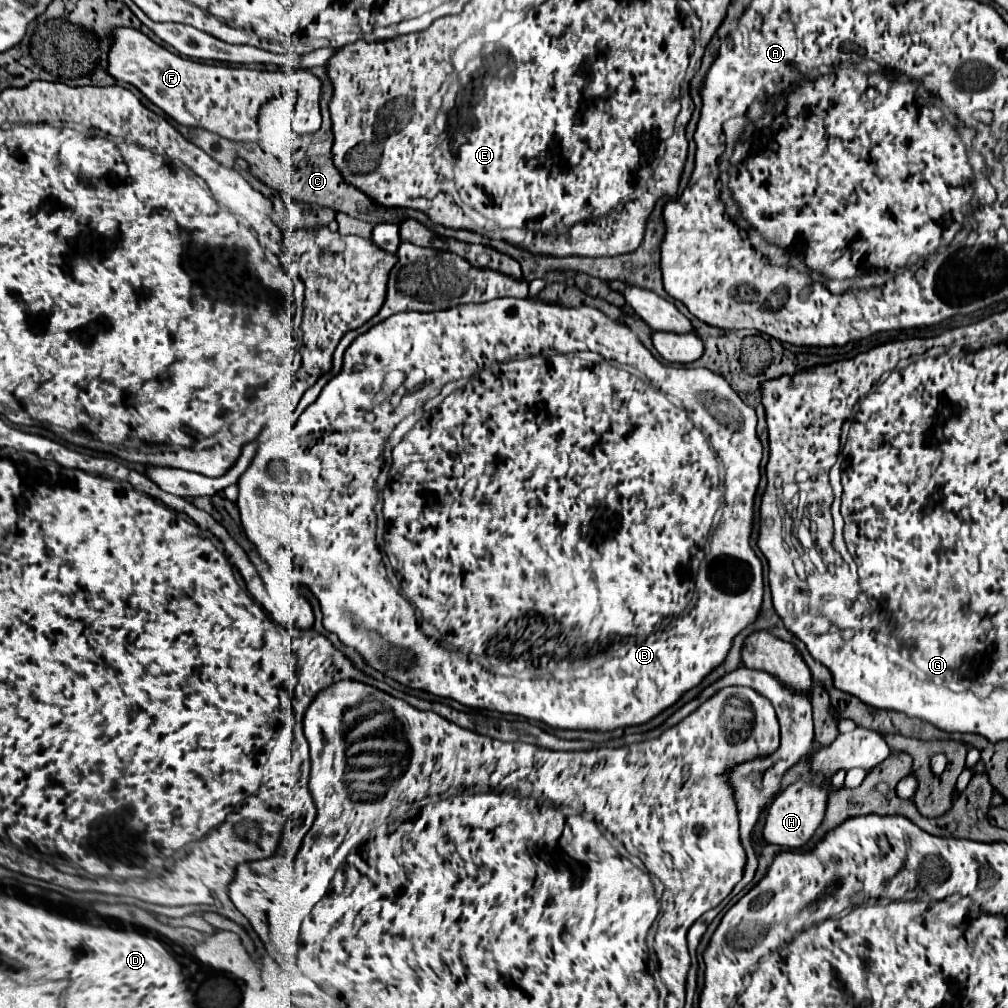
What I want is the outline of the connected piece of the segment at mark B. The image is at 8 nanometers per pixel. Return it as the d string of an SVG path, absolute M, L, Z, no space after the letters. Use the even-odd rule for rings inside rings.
M496 298L496 300L494 300L494 302L485 302L485 303L478 303L478 304L476 304L476 303L470 303L470 304L461 304L461 305L457 305L457 306L454 306L454 308L448 308L448 310L440 310L440 312L400 312L400 314L394 314L394 316L390 316L390 318L386 318L386 320L384 320L384 322L380 322L380 324L376 324L376 326L372 326L372 328L370 328L370 330L368 330L368 332L366 332L366 334L362 334L362 336L358 336L358 338L356 338L356 340L354 340L354 342L352 342L352 344L350 344L350 348L348 348L348 350L346 350L346 352L344 352L344 354L346 354L346 356L344 356L344 358L346 358L346 360L344 360L344 364L342 364L342 370L340 370L340 372L338 372L338 374L336 374L336 376L334 376L334 378L332 378L332 380L330 380L330 382L328 382L328 384L326 384L326 386L324 386L324 390L322 390L322 394L320 394L320 396L318 396L318 400L316 400L316 402L314 402L314 404L310 404L310 406L308 406L308 408L306 408L306 410L304 410L304 412L302 412L302 414L300 414L300 418L298 418L298 422L296 422L296 426L294 426L294 428L292 428L292 432L290 432L290 434L288 434L288 436L284 436L284 438L278 438L278 440L276 440L276 438L270 438L270 440L266 440L266 442L262 442L262 444L260 444L260 446L258 446L258 452L256 452L256 456L254 456L254 460L252 460L252 464L250 464L250 466L248 466L248 470L246 470L246 472L244 472L244 474L242 474L242 478L240 478L240 480L238 480L238 488L240 488L240 494L238 494L238 500L236 500L236 504L238 504L238 510L240 510L240 520L242 520L242 526L244 526L244 532L246 532L246 536L248 536L248 538L250 538L250 542L254 542L254 546L256 546L256 548L258 548L258 552L260 552L260 556L262 556L262 558L264 558L264 560L266 560L266 562L268 562L268 564L270 564L270 568L274 568L274 570L278 570L278 572L282 572L282 574L284 574L284 576L288 576L288 580L290 580L290 582L292 582L292 584L304 584L304 586L308 586L308 588L310 588L310 590L312 590L312 594L314 594L314 596L316 596L316 598L318 598L318 600L320 600L320 608L322 608L322 614L324 614L324 620L322 620L322 622L324 622L324 628L326 628L326 630L330 630L330 632L334 632L334 634L338 634L338 638L340 638L340 640L342 640L342 642L344 642L344 644L346 644L346 646L352 646L352 648L356 648L356 650L358 650L358 652L360 652L360 654L362 654L362 656L364 656L364 660L366 660L366 662L368 662L368 664L370 664L370 666L372 666L372 668L376 668L376 670L380 670L380 672L384 672L384 674L386 674L386 676L390 676L390 678L394 678L394 680L398 680L398 682L400 682L400 684L406 684L406 686L412 686L412 688L420 688L420 690L426 690L426 692L430 692L430 694L434 694L434 696L442 696L442 698L452 698L452 700L456 700L456 702L460 702L460 704L464 704L464 706L470 706L470 708L486 708L486 710L496 710L496 712L502 712L502 714L516 714L516 716L524 716L524 718L532 718L532 720L540 720L540 722L544 722L544 724L548 724L548 726L552 726L552 728L572 728L572 730L614 730L614 728L620 728L620 726L634 726L634 724L644 724L644 722L648 722L648 720L650 720L650 718L654 718L654 716L656 716L656 714L660 714L660 712L662 712L662 710L664 710L664 708L668 708L668 706L672 706L672 704L674 704L674 702L676 702L676 700L678 700L678 698L680 698L680 696L682 696L682 694L684 694L684 692L686 692L686 690L690 690L690 688L694 688L694 686L698 686L698 684L700 684L700 682L702 682L702 678L704 678L704 676L706 676L706 674L708 674L708 672L710 672L710 670L712 670L712 668L716 668L716 666L718 666L718 664L722 664L722 662L724 662L724 658L726 658L726 654L728 654L728 650L730 650L730 644L732 644L732 638L734 638L734 636L736 636L736 634L738 634L738 632L740 632L740 630L742 630L742 628L744 628L744 626L748 626L748 624L750 624L750 622L754 622L754 618L756 618L756 616L758 616L758 610L760 610L760 604L762 604L762 588L764 588L764 584L762 584L762 564L760 564L760 560L758 560L758 556L756 556L756 554L754 554L754 550L752 550L752 548L750 548L750 532L752 532L752 506L754 506L754 494L756 494L756 488L758 488L758 482L760 482L760 458L762 458L762 444L760 444L760 440L758 440L758 436L756 436L756 412L754 412L754 410L752 410L752 408L748 408L748 406L746 406L746 404L744 404L744 402L742 402L742 400L740 400L740 398L738 398L738 394L736 394L736 392L734 392L734 390L732 390L732 388L730 388L730 386L728 386L728 382L726 382L726 380L724 380L724 378L722 378L722 376L718 376L718 374L714 374L714 372L710 372L710 370L708 370L708 368L674 368L674 366L664 366L664 364L660 364L660 362L658 362L658 360L656 360L656 358L654 358L654 356L652 356L652 354L650 354L650 352L648 352L648 350L646 350L646 348L644 348L644 346L642 346L642 344L640 344L640 342L638 342L638 340L636 340L636 338L634 338L634 336L636 336L636 334L634 334L634 332L632 332L632 330L630 330L630 328L628 328L628 326L624 326L624 324L620 324L620 322L616 322L616 320L610 320L610 318L608 318L608 316L604 316L604 314L602 314L602 312L600 312L600 310L596 310L596 308L586 308L586 306L582 306L582 308L564 308L564 306L554 306L554 304L546 304L546 302L542 302L542 300L538 300L538 298L526 298L526 300L520 300L520 298ZM576 352L596 352L596 354L598 354L598 356L602 356L602 358L600 358L600 360L598 360L598 362L586 362L586 360L582 360L582 358L578 358L578 356L576 356ZM392 368L398 368L398 370L404 370L404 372L410 372L410 370L414 370L414 368L422 368L422 370L424 370L424 372L426 372L426 388L424 388L424 390L428 390L428 396L430 396L430 398L432 398L432 396L436 396L436 394L439 394L439 395L438 395L438 396L436 396L436 397L434 397L434 398L432 398L432 399L430 399L430 400L428 400L428 401L427 401L427 402L426 402L426 403L425 403L425 405L424 405L424 407L423 407L423 409L425 409L425 410L427 410L427 411L430 411L430 410L431 410L431 409L435 409L435 408L436 408L436 410L434 410L434 412L430 412L430 414L428 414L428 416L424 416L424 418L422 418L422 420L420 420L420 422L418 422L418 424L416 424L416 426L414 426L414 425L415 425L415 423L416 423L416 422L417 422L417 417L415 417L415 415L409 415L409 416L407 416L407 417L406 417L406 418L404 418L404 416L406 416L406 414L410 414L410 412L412 412L412 410L414 410L414 406L410 406L410 404L404 404L404 406L406 406L406 408L404 408L404 406L398 406L398 408L394 408L394 406L392 406L392 404L390 404L390 400L386 400L386 402L382 402L382 404L380 404L380 406L376 406L376 408L374 408L374 406L372 406L372 396L374 396L374 392L376 392L376 390L378 390L378 388L380 388L380 384L382 384L382 380L384 380L384 376L386 376L386 372L388 372L388 370L392 370ZM392 462L394 462L394 472L396 472L396 474L394 474L394 476L392 476L392 486L391 486L391 485L389 485L389 486L387 486L387 487L386 487L386 488L385 488L385 489L384 489L384 490L383 490L383 487L384 487L384 486L386 486L386 485L387 485L387 484L388 484L388 482L389 482L389 481L390 481L390 470L391 470L391 468L392 468L392 466L391 466L391 464L392 464ZM376 490L377 490L377 491L379 491L379 492L381 492L381 491L382 491L382 490L383 490L383 491L382 491L382 492L381 492L381 496L382 496L382 500L383 500L383 505L382 505L382 504L377 504L377 505L376 505L376 503L377 503L377 502L378 502L378 500L379 500L379 497L380 497L380 493L379 493L379 492L377 492L377 491L376 491ZM722 501L724 501L724 514L722 514L722 520L720 520L720 524L718 524L718 526L716 526L716 530L714 530L714 534L712 534L712 540L710 540L710 550L708 550L708 554L706 554L706 556L704 556L704 544L706 544L706 536L708 536L708 530L710 530L710 522L712 522L712 516L714 516L714 512L716 512L716 508L718 508L718 509L719 509L719 508L720 508L720 504L722 504ZM377 506L380 506L380 508L381 508L381 506L383 506L383 514L382 514L382 513L381 513L381 511L380 511L380 510L379 510L379 511L377 511L377 512L379 512L379 514L377 514L377 532L376 532L376 522L374 522L374 520L376 520L376 508L377 508ZM376 539L377 539L377 542L378 542L378 544L379 544L379 546L380 546L380 547L381 547L381 549L382 549L382 548L383 548L383 546L384 546L384 545L385 545L385 544L386 544L386 554L388 554L388 558L390 558L390 564L392 564L392 568L394 568L394 571L393 571L393 570L392 570L392 572L391 572L391 573L389 573L389 574L387 574L387 576L386 576L386 566L384 566L384 562L382 562L382 554L380 554L380 550L378 550L378 544L376 544ZM402 596L406 596L406 598L408 598L408 600L410 600L410 602L414 602L414 604L416 604L416 608L418 608L418 610L420 610L420 612L422 612L422 618L424 618L424 620L428 620L428 622L430 622L430 624L432 624L432 626L436 626L436 628L438 628L438 630L440 630L440 638L434 638L434 636L426 636L426 634L424 634L424 632L422 632L422 628L420 628L420 622L418 622L418 620L416 620L416 614L414 614L414 610L410 610L410 602L406 602L406 598L402 598ZM472 656L484 656L484 658L486 658L486 660L488 660L488 664L486 664L486 666L484 666L484 664L480 664L480 662L476 662L476 660L474 660L474 658L472 658Z

